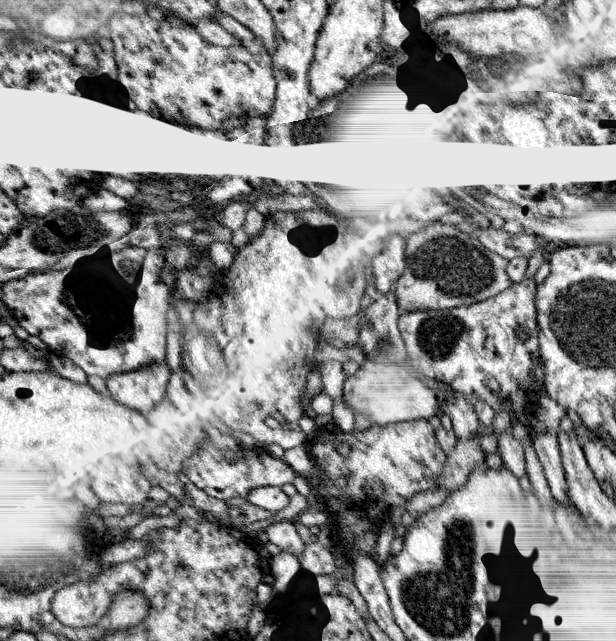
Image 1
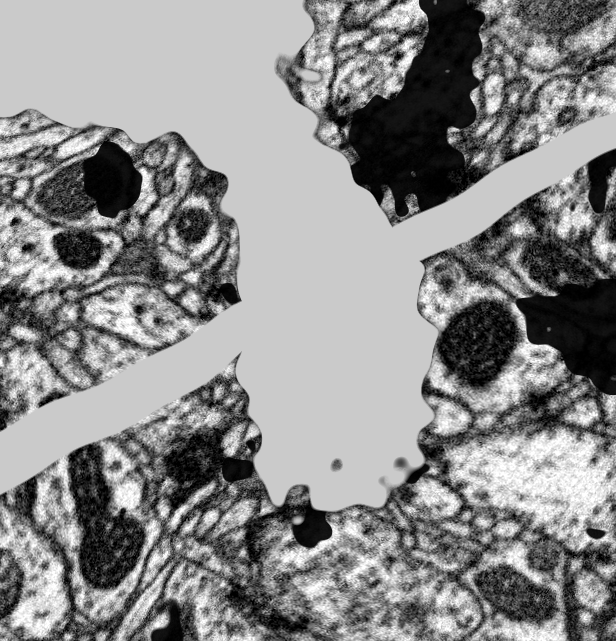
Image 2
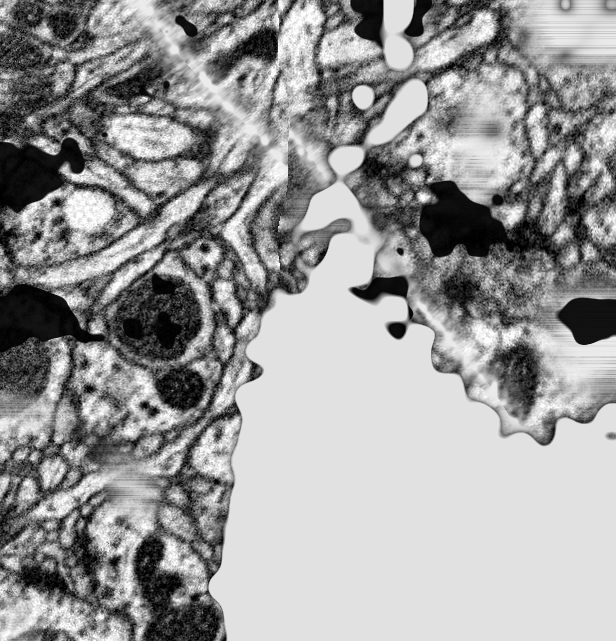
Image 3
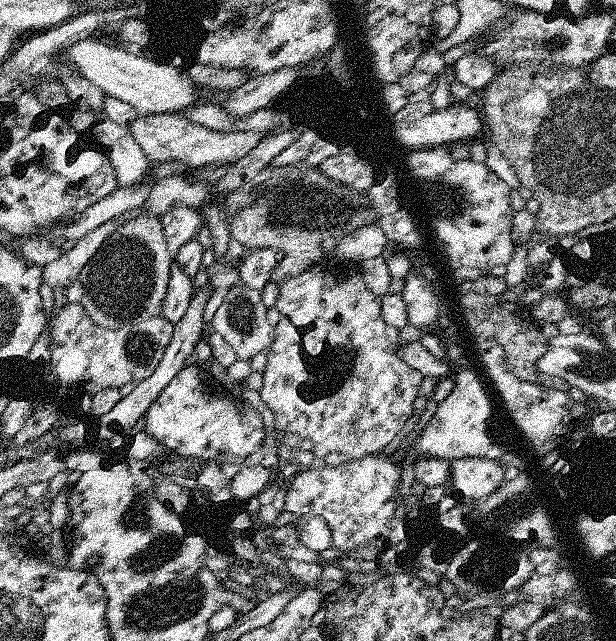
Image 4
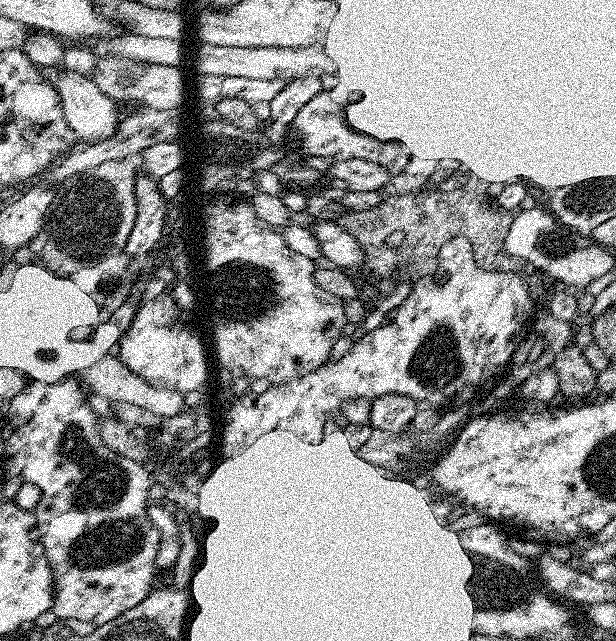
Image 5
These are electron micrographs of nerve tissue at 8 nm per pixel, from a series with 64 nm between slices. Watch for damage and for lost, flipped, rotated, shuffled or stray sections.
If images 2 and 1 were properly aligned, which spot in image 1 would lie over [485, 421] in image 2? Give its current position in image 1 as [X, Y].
[94, 381]

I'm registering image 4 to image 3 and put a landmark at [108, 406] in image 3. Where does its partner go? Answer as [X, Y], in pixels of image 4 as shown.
[73, 363]

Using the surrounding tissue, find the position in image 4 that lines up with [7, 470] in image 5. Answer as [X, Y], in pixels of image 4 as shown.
[73, 536]

